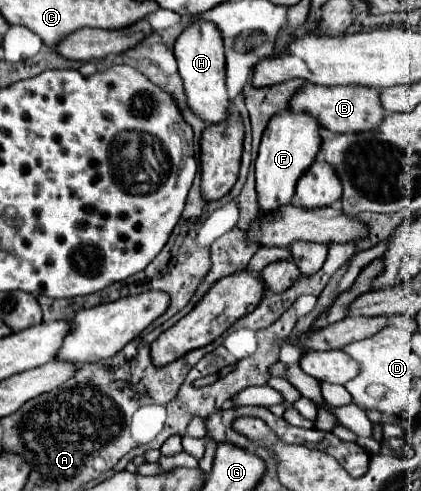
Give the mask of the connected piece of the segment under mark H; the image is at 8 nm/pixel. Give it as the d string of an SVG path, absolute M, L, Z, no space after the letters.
M205 17L195 19L185 27L185 31L175 41L175 57L179 65L179 75L185 85L187 105L197 113L205 123L219 123L227 117L229 97L225 89L225 47L223 35L213 21Z

